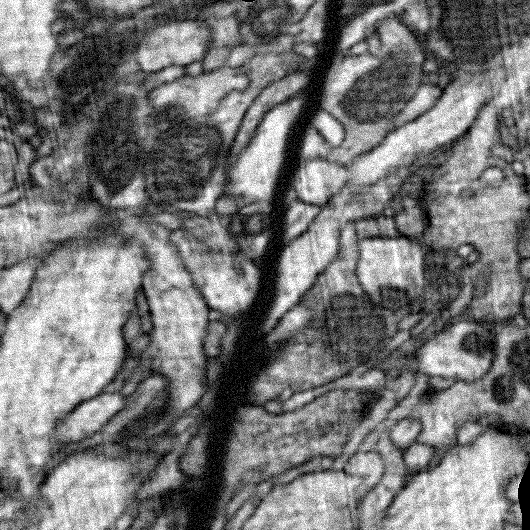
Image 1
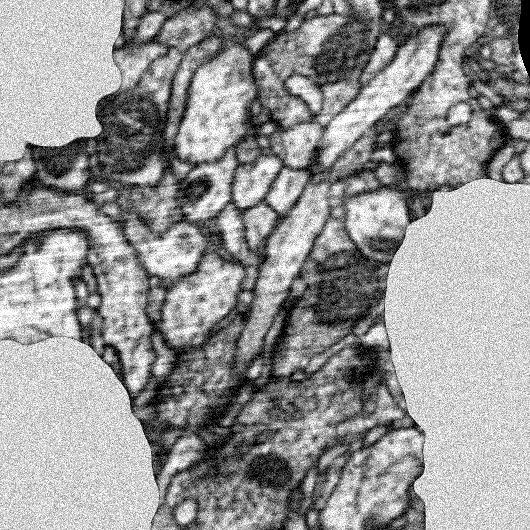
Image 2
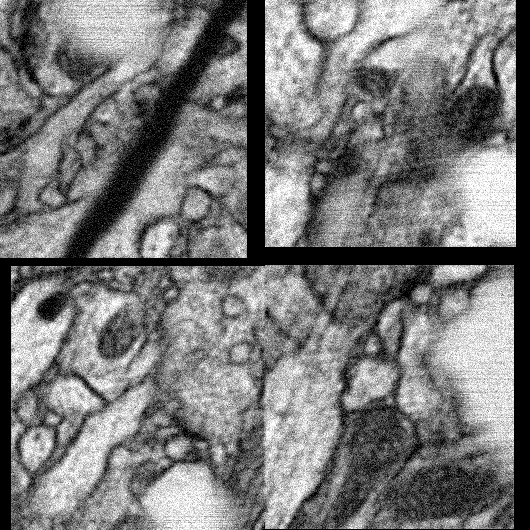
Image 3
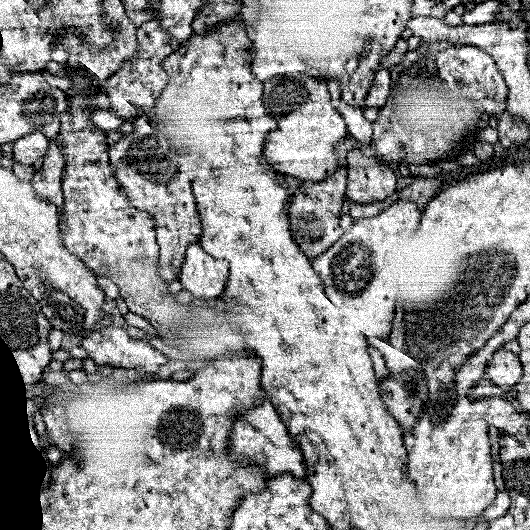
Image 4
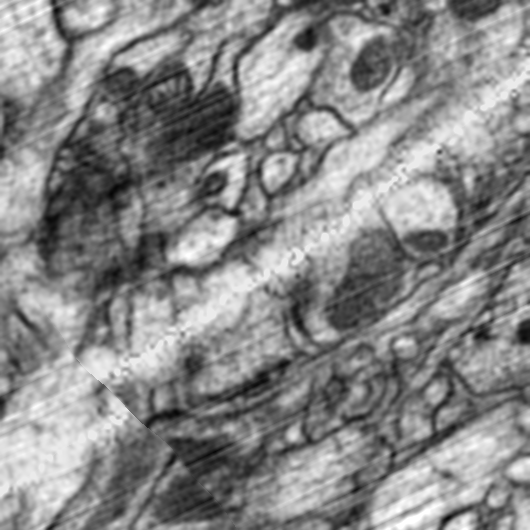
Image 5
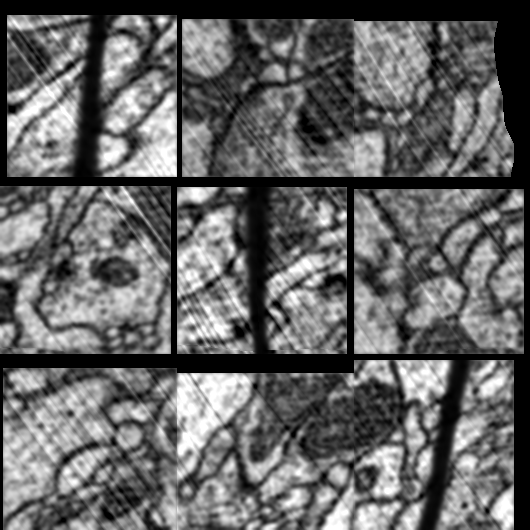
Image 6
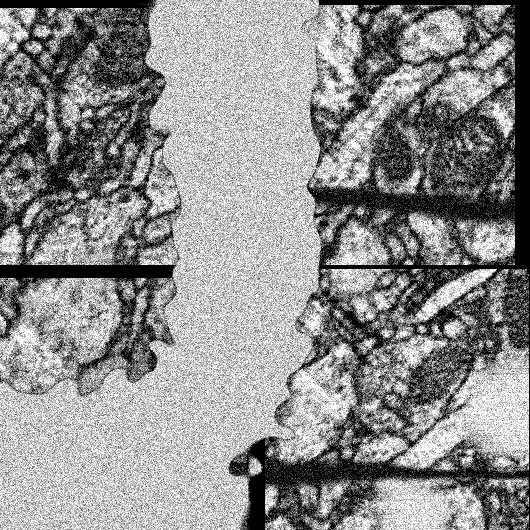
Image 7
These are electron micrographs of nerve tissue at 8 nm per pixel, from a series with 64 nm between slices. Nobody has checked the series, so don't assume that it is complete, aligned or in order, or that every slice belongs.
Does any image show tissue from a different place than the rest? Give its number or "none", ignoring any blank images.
4

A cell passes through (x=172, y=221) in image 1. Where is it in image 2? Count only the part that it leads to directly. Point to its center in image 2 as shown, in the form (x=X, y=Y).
(x=109, y=196)

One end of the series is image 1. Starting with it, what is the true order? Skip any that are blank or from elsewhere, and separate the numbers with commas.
1, 2, 7, 5, 3, 6

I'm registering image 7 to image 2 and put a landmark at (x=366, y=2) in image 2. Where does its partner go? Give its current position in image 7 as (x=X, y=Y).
(x=473, y=325)

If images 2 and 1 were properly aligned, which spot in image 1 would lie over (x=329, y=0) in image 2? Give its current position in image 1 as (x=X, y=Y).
(x=367, y=42)

